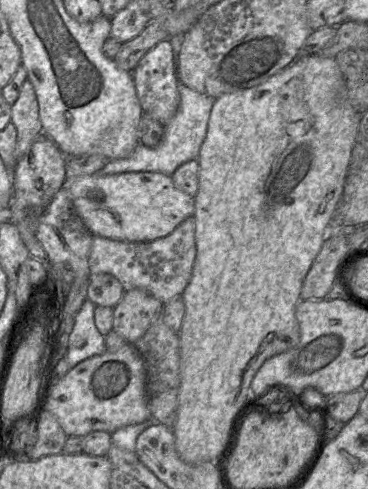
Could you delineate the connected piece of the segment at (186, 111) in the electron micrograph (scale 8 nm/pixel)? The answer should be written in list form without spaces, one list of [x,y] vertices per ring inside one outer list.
[[[175,53],[174,69],[180,94],[180,104],[174,117],[165,126],[162,143],[156,148],[149,148],[139,143],[128,157],[110,160],[103,169],[93,175],[107,176],[129,172],[160,172],[171,176],[175,170],[185,162],[197,159],[201,145],[206,136],[214,99],[208,95],[190,89],[180,81],[177,75],[177,56],[178,54]]]

